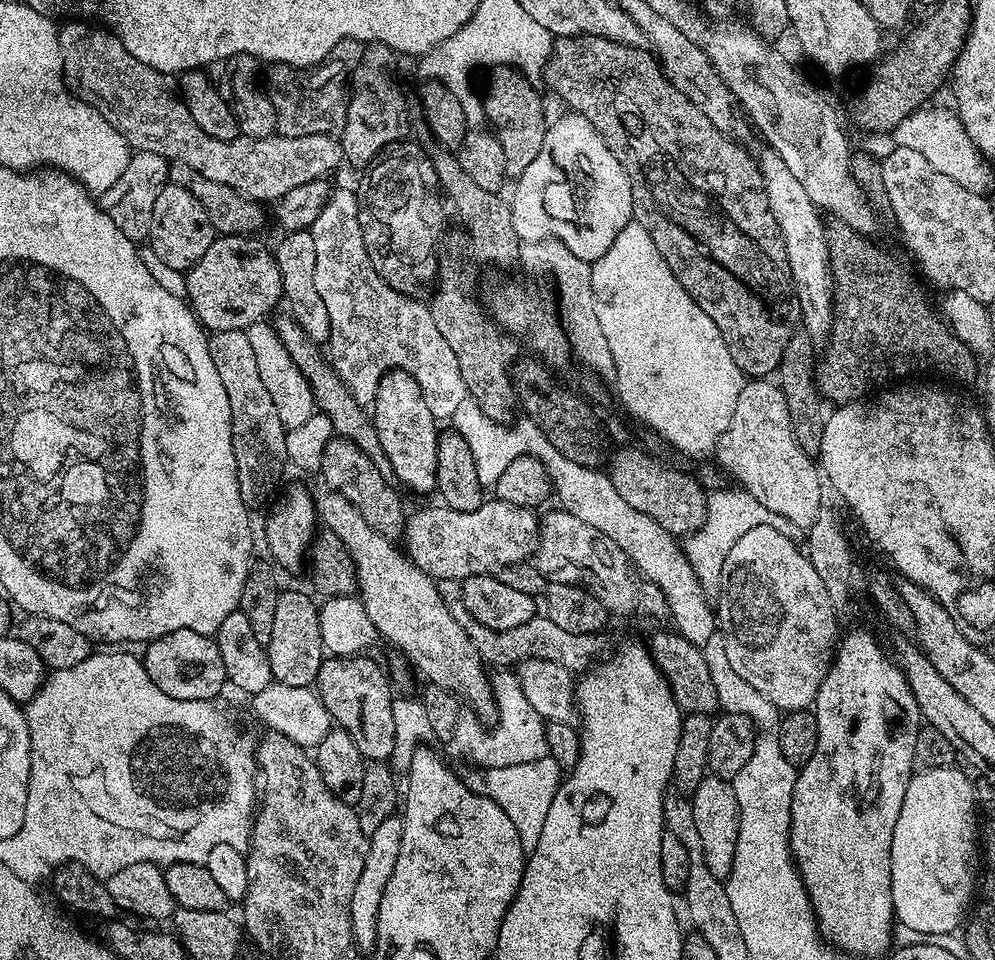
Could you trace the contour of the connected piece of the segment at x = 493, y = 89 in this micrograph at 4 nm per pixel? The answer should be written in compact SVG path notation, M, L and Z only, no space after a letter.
M497 64L487 73L488 93L482 96L482 112L489 120L496 133L498 142L502 142L502 154L506 154L506 174L509 178L519 178L538 158L538 150L542 150L544 135L548 132L548 124L544 120L544 104L536 93L531 79L519 68L511 64Z

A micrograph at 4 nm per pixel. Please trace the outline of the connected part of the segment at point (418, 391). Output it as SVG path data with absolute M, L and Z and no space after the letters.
M390 370L378 382L376 401L370 405L372 425L378 430L378 442L388 455L392 476L400 479L412 492L436 492L436 467L438 466L438 422L426 406L422 386L414 382L406 370Z

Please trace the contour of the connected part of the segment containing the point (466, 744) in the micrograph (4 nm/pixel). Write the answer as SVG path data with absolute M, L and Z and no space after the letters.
M500 670L491 677L492 697L496 699L494 717L497 724L492 732L480 729L481 717L476 714L461 714L456 723L456 736L460 740L460 752L469 760L469 765L478 768L494 766L518 766L522 762L534 762L548 755L545 720L530 706L526 694L522 694L522 686L518 682L515 671Z

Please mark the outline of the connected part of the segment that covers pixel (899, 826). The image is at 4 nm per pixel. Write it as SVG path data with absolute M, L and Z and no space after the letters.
M956 766L926 769L916 772L912 781L906 786L906 798L902 798L902 810L898 813L898 822L894 822L894 834L890 846L890 882L892 883L892 914L895 923L902 928L918 930L925 938L940 938L952 932L960 923L963 925L964 911L972 900L972 891L978 888L978 872L976 876L976 856L978 860L978 842L972 839L972 784L956 769Z

